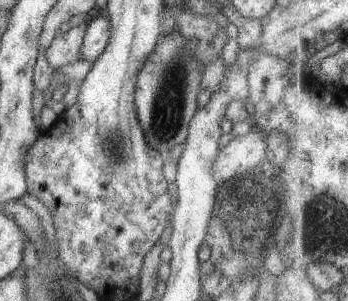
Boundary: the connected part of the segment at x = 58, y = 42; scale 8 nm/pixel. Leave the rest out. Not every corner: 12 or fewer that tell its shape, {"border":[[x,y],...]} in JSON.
{"border":[[87,22],[61,34],[46,48],[53,70],[80,56]]}

